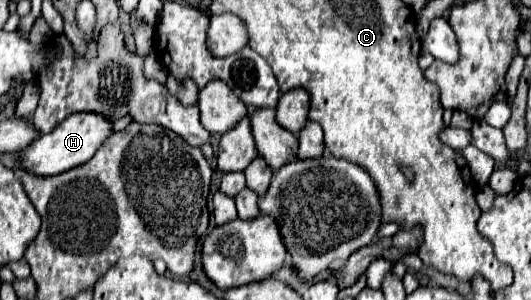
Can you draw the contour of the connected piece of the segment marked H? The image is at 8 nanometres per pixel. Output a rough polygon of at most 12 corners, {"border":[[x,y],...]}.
{"border":[[76,112],[24,150],[38,176],[86,164],[112,132],[104,114]]}

